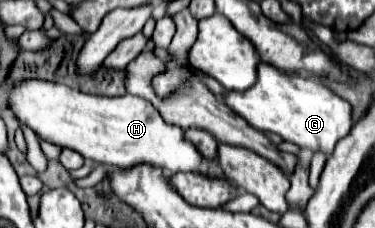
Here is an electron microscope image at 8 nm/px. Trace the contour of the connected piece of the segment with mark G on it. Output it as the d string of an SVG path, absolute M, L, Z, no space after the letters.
M261 64L257 68L257 84L245 92L225 92L223 102L257 130L275 132L285 142L297 144L301 150L323 152L325 156L333 154L337 140L345 138L353 128L351 104L317 80L281 76L271 64Z

